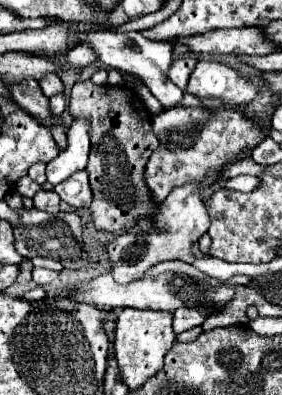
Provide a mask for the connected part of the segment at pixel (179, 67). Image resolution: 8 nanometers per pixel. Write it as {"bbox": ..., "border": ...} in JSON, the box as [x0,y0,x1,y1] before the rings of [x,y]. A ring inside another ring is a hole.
{"bbox":[169,58,197,90],"border":[[[179,58],[179,60],[175,60],[175,62],[171,64],[171,68],[169,68],[169,80],[171,80],[175,86],[179,86],[181,90],[185,90],[187,80],[189,80],[195,64],[197,64],[195,58]]]}

